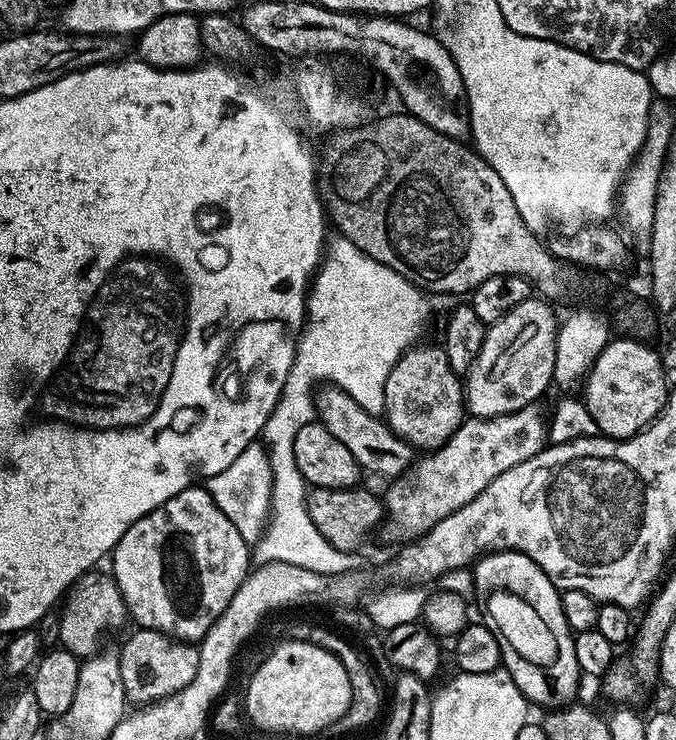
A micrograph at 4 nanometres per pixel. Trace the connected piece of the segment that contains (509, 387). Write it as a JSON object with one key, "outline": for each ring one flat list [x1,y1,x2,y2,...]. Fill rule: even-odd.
{"outline":[[530,298,510,314,506,314,498,322,487,325,482,342,482,350,478,358,470,366,463,381,464,402,467,411,473,417,489,420,495,416,506,416,511,412,522,410,528,404,536,404,539,396,547,390,548,384,553,383,552,371,556,365,556,330,558,327,558,316,552,313,552,308,543,299]]}

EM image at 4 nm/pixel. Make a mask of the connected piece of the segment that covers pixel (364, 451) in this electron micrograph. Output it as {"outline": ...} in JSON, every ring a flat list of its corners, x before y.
{"outline":[[335,386,325,387,325,392,321,391,316,399,316,410,319,423,324,425,350,454,359,462,361,469,365,473,377,472,380,476,390,476,388,478,400,478,413,467,414,459,412,453,414,448,408,441,397,436,387,423,380,416,371,416,350,394,346,394,341,388]]}

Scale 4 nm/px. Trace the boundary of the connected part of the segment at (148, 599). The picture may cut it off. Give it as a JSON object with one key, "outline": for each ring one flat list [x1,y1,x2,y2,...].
{"outline":[[193,486,162,502,162,506,150,510,150,514,138,518,138,522,134,522,134,526,122,534,110,553,110,575,120,588,131,619,137,620,140,628,152,628,177,640,199,642,210,626,216,624,226,606,230,606,230,598,234,598,248,576,248,556,250,560,250,546,242,534,238,534,234,522,230,522,230,518,218,510,207,487]]}

